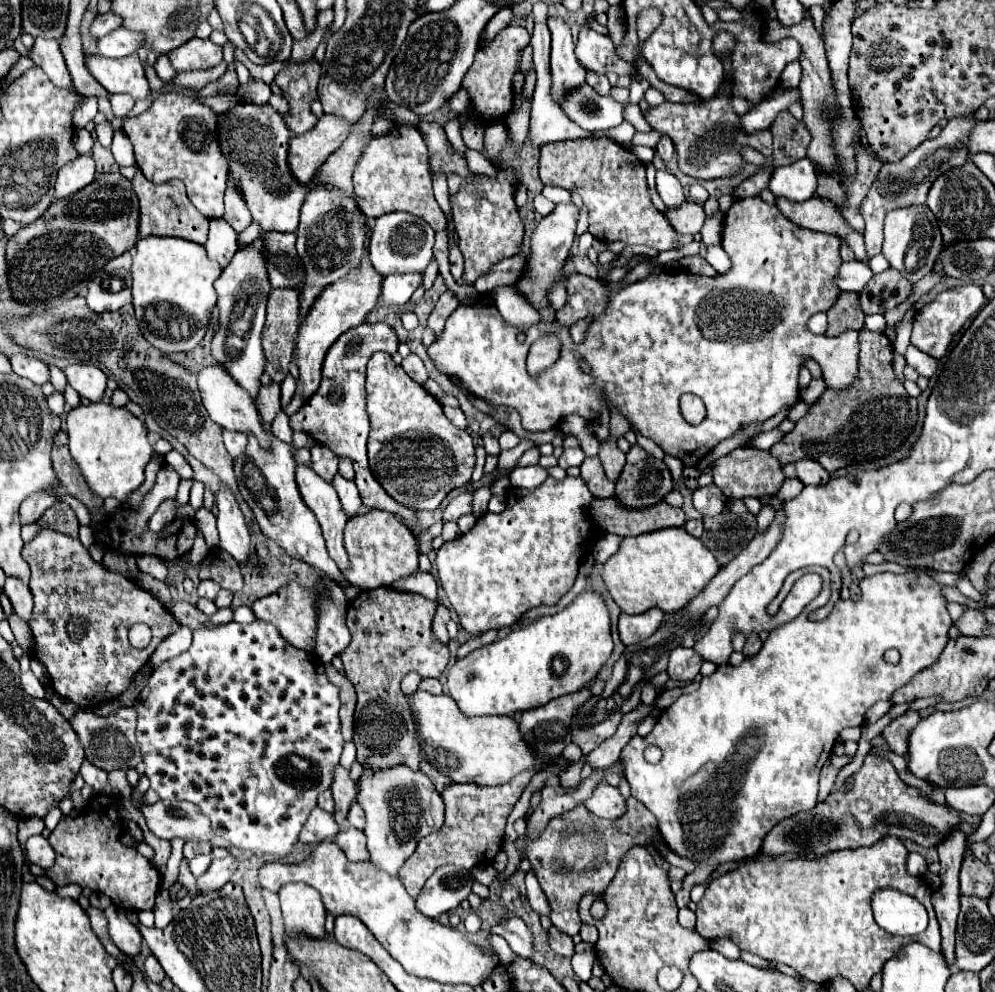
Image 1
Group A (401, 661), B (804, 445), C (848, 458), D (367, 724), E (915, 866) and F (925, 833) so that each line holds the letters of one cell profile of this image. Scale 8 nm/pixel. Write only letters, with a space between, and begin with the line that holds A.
A D
B C
E
F

